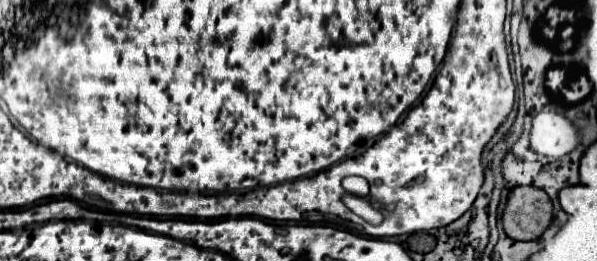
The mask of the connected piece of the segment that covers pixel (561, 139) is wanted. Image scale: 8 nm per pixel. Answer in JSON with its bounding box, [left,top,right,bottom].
[531,111,579,157]

